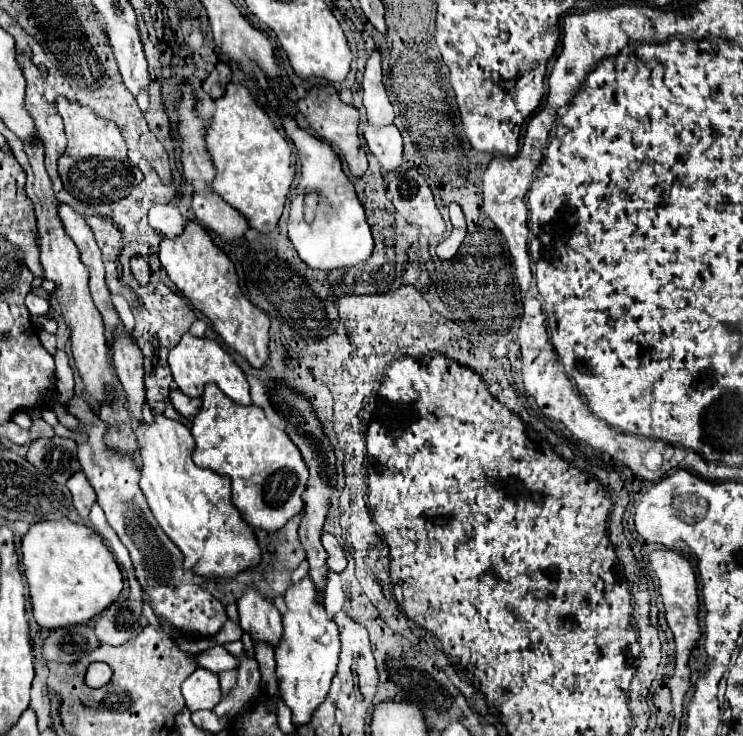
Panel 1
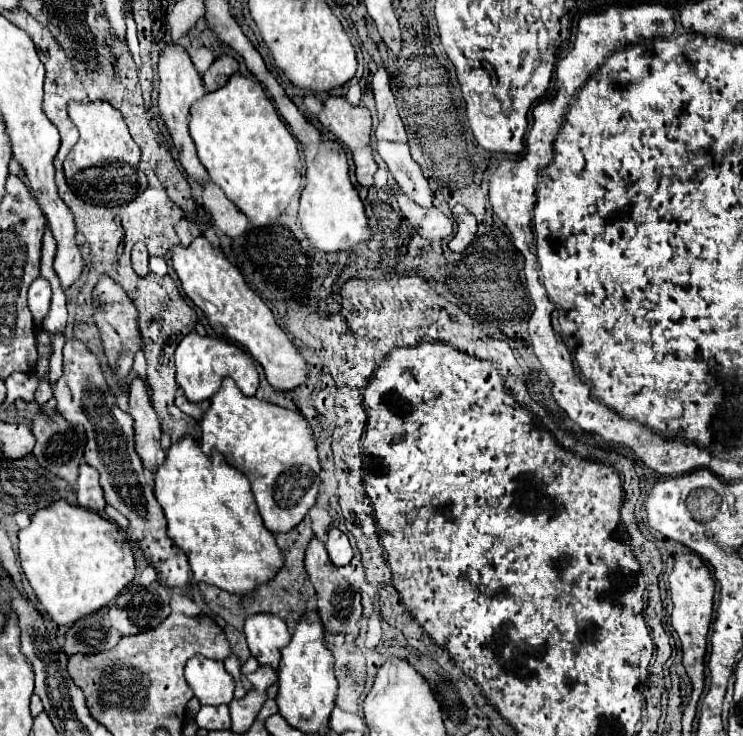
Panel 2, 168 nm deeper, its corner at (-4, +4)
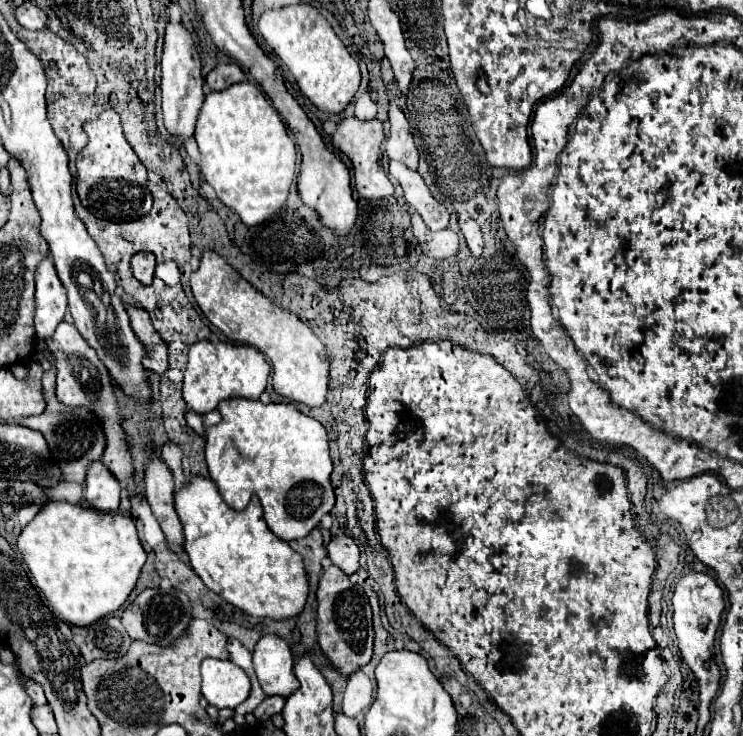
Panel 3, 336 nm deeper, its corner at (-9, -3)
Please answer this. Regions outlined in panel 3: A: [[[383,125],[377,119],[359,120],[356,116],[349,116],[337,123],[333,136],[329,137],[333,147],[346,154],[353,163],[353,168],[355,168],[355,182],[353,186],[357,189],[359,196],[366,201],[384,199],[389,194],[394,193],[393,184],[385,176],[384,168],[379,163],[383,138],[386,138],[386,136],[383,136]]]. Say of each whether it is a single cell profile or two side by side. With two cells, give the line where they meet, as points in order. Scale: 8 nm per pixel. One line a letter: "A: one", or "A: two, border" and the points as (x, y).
A: one

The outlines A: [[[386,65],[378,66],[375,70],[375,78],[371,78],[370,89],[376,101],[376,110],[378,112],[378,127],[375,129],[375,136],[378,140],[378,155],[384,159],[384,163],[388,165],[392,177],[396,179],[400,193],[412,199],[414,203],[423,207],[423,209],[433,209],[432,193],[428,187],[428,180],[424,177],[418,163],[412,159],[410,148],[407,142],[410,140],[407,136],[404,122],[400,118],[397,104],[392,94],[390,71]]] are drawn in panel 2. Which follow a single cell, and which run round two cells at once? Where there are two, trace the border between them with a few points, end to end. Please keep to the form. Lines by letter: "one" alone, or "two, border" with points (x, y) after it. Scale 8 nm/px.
A: two, border (378, 140), (392, 141), (406, 143)

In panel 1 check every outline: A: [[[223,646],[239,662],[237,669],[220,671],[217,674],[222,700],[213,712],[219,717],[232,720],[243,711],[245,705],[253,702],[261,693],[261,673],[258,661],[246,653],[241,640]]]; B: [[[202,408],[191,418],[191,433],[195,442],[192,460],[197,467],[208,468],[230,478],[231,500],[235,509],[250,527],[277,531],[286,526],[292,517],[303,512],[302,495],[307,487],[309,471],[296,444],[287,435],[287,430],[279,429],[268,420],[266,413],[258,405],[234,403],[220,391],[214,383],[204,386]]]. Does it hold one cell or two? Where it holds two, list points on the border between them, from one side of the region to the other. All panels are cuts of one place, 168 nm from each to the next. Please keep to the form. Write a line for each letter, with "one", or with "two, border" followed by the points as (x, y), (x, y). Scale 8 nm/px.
A: two, border (237, 669), (236, 684), (223, 700)
B: one

